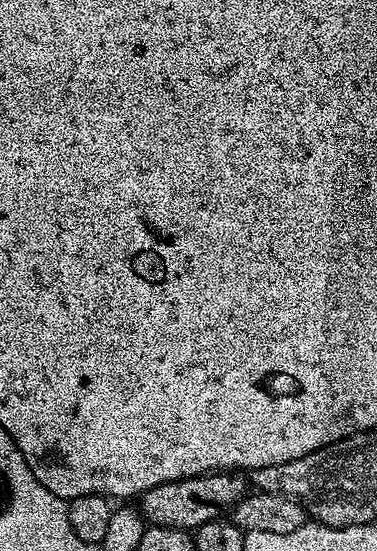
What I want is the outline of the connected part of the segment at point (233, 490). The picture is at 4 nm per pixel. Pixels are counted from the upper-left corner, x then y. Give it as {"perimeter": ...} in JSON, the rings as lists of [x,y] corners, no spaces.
{"perimeter":[[[210,472],[197,474],[194,478],[171,480],[140,495],[139,509],[149,526],[192,532],[204,522],[210,522],[212,518],[222,517],[226,512],[232,511],[237,502],[245,498],[245,482],[247,486],[246,475],[241,472]]]}

